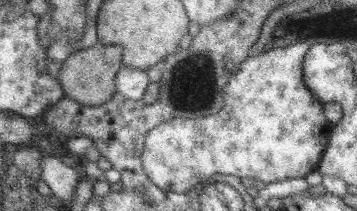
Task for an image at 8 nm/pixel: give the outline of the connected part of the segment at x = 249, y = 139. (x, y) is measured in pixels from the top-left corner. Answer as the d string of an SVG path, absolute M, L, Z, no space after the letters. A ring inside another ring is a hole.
M297 42L275 51L248 55L229 75L221 109L197 118L173 118L149 130L141 152L142 169L147 179L165 192L184 193L212 177L251 178L265 185L283 179L304 178L315 171L332 126L323 115L323 103L317 101L303 83L301 66L309 46L306 42Z

